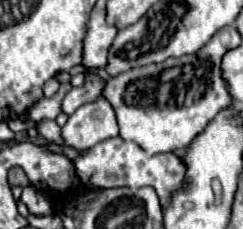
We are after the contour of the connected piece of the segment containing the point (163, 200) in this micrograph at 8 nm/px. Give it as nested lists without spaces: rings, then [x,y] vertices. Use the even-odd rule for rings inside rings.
[[[108,138],[100,144],[96,144],[92,150],[88,150],[86,156],[78,156],[74,160],[78,178],[82,182],[82,188],[118,188],[118,186],[130,186],[130,188],[140,188],[140,186],[152,186],[156,188],[160,196],[160,204],[166,208],[170,194],[184,184],[184,162],[176,158],[172,152],[168,154],[156,154],[148,156],[140,146],[134,142],[124,142],[122,138]]]

